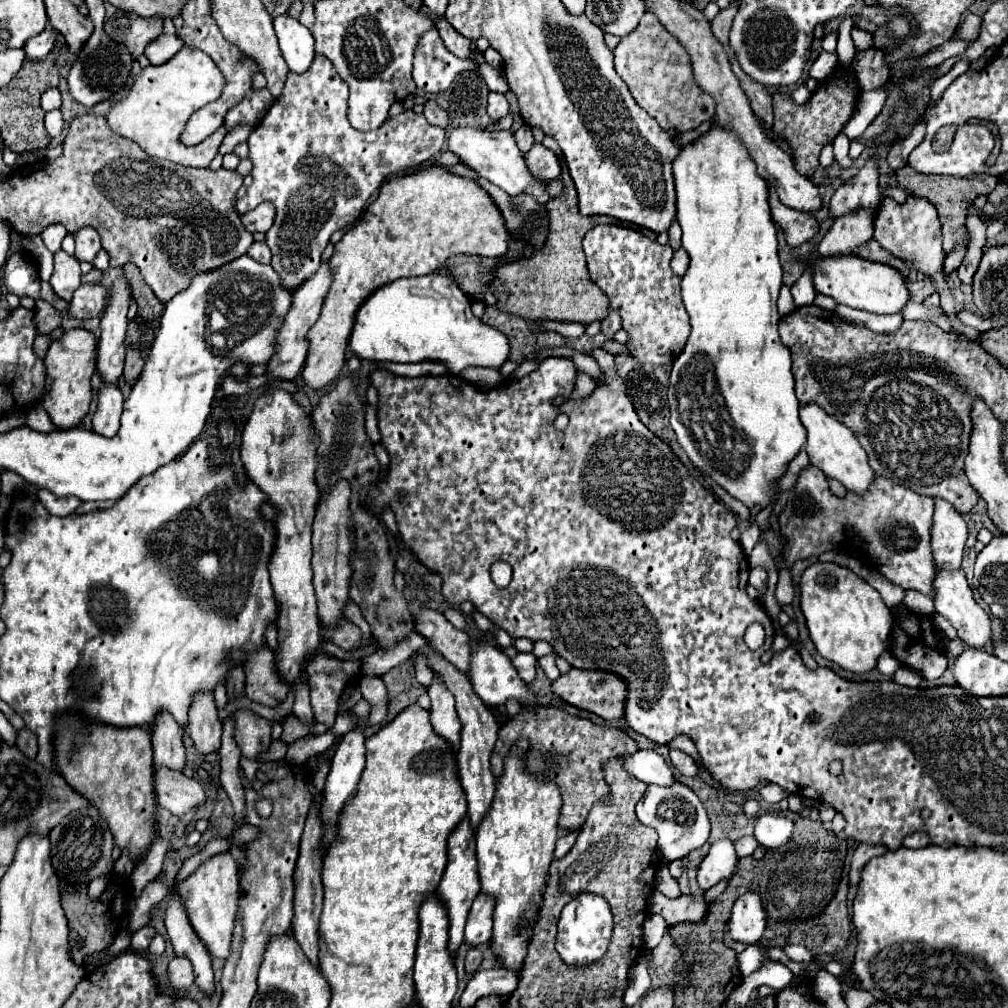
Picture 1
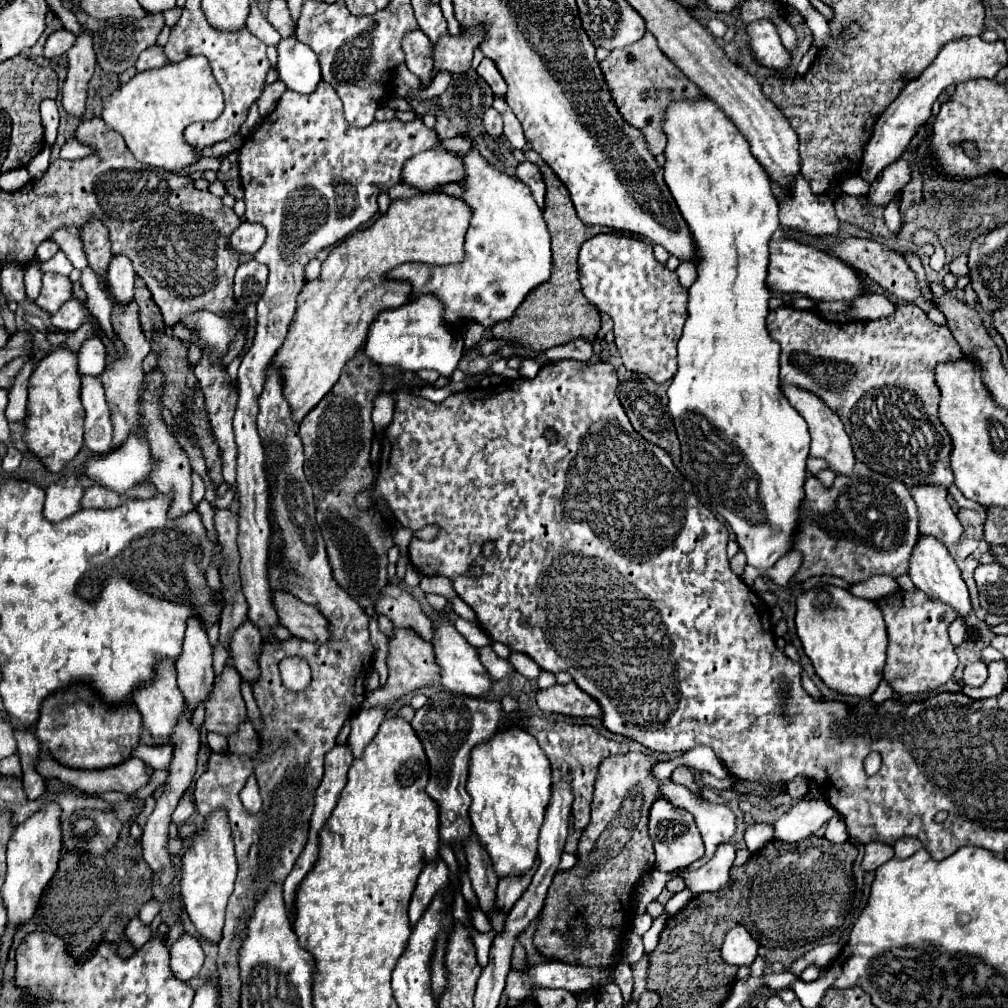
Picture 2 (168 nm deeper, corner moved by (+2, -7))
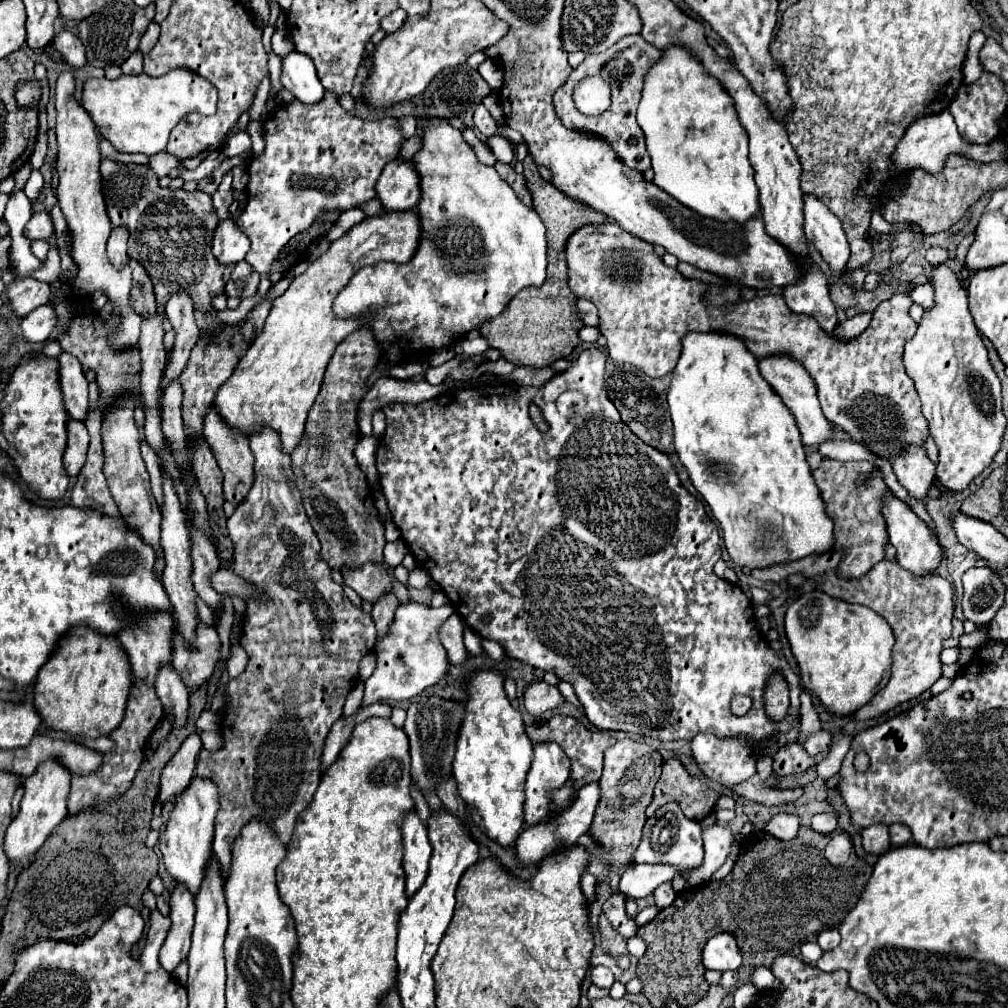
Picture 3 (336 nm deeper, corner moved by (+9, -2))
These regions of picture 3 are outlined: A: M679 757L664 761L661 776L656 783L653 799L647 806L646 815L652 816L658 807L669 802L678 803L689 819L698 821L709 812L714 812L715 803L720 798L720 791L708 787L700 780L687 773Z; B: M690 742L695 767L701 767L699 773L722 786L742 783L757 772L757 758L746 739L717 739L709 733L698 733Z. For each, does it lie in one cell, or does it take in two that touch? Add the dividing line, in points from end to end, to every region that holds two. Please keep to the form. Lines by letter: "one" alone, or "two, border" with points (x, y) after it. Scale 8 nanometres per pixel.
A: one
B: one

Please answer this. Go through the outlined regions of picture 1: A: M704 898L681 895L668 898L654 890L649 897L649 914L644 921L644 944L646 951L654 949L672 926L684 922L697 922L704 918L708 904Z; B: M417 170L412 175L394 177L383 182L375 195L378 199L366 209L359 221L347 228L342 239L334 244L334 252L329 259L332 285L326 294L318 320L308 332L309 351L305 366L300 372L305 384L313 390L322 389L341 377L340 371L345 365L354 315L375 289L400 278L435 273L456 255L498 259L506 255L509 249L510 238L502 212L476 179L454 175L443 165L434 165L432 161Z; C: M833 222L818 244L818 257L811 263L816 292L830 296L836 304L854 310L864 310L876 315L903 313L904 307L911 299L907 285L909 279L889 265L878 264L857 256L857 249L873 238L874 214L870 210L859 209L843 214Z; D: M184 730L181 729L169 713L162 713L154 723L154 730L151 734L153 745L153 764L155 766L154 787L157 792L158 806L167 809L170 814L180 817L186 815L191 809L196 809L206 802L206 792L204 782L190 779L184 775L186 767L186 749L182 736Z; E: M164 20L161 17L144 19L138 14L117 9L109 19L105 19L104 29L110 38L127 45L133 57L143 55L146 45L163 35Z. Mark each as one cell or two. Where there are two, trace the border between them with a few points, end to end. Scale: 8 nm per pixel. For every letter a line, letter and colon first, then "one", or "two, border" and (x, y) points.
A: two, border (649, 914), (658, 914), (669, 928)
B: one
C: two, border (856, 255), (837, 255), (818, 256)
D: two, border (155, 768), (165, 767), (183, 774)
E: one

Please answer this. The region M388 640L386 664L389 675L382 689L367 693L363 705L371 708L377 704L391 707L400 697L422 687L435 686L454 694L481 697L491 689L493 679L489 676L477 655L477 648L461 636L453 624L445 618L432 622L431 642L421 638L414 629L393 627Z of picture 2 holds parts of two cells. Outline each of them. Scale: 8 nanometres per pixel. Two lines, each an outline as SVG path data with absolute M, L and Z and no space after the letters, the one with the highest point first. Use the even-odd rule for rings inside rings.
M438 618L432 622L432 648L434 661L440 668L441 689L454 694L481 697L491 689L493 679L489 676L477 655L477 648L471 646L466 638L461 636L453 624L445 618Z
M397 626L393 628L392 638L388 640L388 656L386 656L386 664L389 671L386 685L382 689L367 693L363 702L365 707L376 707L377 704L391 707L400 697L413 690L418 690L425 686L441 688L440 668L434 661L432 643L421 638L414 629Z

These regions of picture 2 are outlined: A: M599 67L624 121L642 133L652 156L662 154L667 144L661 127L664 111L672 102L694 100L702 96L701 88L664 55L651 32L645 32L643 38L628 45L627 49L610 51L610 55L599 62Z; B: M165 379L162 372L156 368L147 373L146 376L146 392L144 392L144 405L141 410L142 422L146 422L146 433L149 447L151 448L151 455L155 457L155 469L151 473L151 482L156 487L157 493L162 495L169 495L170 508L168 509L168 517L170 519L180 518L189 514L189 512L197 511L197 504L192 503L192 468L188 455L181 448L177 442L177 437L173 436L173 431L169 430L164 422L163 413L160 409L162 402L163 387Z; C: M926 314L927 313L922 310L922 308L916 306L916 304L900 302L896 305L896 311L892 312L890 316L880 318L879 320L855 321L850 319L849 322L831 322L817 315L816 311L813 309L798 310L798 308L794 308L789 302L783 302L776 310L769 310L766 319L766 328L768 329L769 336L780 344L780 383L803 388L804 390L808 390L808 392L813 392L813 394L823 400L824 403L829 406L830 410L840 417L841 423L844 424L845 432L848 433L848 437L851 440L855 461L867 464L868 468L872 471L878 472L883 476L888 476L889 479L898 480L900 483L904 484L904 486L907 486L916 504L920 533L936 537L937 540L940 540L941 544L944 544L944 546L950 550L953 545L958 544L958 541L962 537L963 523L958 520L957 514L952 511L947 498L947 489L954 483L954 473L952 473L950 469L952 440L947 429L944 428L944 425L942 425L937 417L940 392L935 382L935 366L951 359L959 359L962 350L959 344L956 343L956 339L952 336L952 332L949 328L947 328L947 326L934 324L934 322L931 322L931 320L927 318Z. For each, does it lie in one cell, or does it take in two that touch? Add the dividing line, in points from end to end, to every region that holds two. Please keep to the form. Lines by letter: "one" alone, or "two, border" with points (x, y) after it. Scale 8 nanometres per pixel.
A: one
B: one
C: two, border (908, 488), (921, 483), (936, 483), (946, 489)

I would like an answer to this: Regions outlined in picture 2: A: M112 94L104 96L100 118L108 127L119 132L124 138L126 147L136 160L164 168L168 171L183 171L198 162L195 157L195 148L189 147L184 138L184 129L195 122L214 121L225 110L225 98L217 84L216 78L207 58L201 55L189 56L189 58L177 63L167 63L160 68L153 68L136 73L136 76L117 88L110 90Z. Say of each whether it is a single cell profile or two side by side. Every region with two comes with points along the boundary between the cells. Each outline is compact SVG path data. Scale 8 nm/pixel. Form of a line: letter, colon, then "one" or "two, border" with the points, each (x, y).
A: one

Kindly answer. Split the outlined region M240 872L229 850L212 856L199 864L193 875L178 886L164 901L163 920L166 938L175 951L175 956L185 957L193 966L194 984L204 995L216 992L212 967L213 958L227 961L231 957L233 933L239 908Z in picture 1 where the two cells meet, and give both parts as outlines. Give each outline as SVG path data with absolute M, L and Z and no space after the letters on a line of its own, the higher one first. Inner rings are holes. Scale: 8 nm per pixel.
M229 850L199 864L177 890L192 929L196 932L211 958L227 961L231 957L233 933L239 908L240 872Z
M171 890L171 895L164 901L163 908L166 938L173 945L175 956L188 959L193 966L194 984L204 995L214 995L218 985L214 982L213 958L192 929L177 890Z

